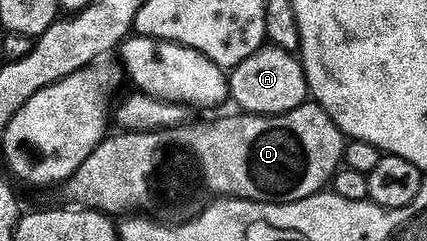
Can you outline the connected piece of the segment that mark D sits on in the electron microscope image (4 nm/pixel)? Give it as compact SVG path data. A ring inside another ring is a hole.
M306 100L301 105L291 108L285 114L246 114L244 112L232 112L226 118L217 118L214 122L192 122L186 120L180 122L178 126L164 126L158 130L126 130L124 132L110 133L101 139L101 143L75 168L75 172L67 179L69 194L74 198L74 203L80 204L85 208L102 211L110 216L121 216L126 212L133 212L138 206L138 211L144 212L149 216L160 216L165 220L184 220L196 216L201 211L202 206L206 205L214 198L222 196L227 198L250 198L256 202L294 202L303 200L307 196L318 193L321 186L332 179L333 174L342 165L345 156L346 135L342 134L341 129L327 116L327 112L316 102Z

